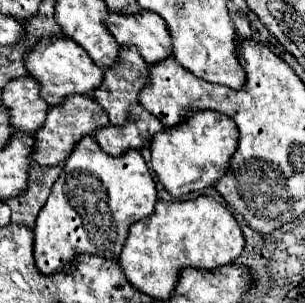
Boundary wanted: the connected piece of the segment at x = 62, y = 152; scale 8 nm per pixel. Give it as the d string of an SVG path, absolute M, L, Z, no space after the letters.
M78 95L76 97L66 97L60 105L48 107L46 113L46 123L42 129L36 131L34 135L34 151L32 151L32 159L38 165L58 165L62 161L68 159L68 155L72 153L74 145L84 137L84 135L92 135L96 129L108 125L108 115L104 113L104 109L94 101L94 97L90 95Z

